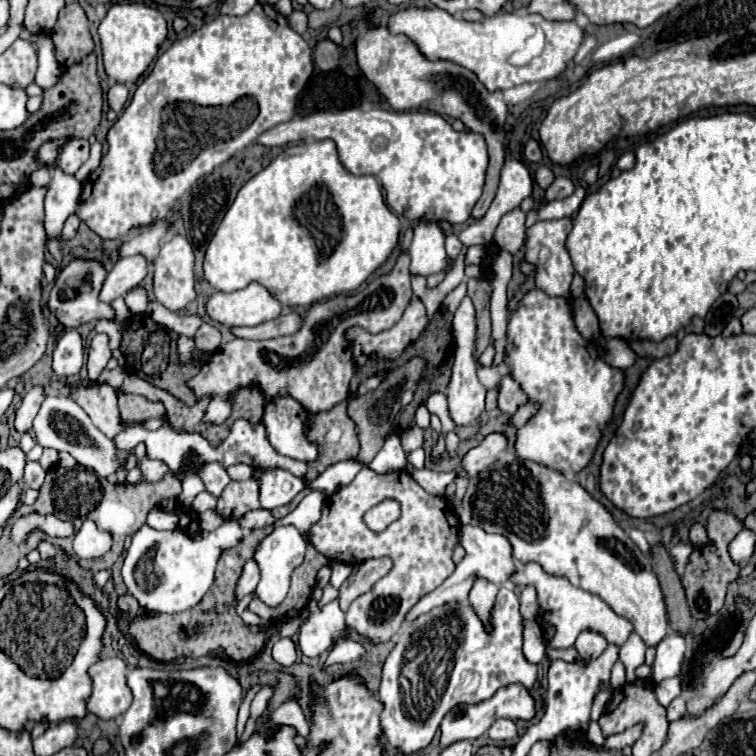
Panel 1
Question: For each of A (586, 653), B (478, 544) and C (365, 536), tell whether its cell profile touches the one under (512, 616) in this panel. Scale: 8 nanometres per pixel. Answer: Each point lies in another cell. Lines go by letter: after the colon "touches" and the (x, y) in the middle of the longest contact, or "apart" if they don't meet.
A: apart
B: touches (436, 607)
C: touches (399, 630)

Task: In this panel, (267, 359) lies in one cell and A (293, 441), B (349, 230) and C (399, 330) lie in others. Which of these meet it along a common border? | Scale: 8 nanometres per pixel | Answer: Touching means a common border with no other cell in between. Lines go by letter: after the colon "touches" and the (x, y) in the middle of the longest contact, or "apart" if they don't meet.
A: touches (289, 397)
B: touches (339, 293)
C: touches (370, 331)

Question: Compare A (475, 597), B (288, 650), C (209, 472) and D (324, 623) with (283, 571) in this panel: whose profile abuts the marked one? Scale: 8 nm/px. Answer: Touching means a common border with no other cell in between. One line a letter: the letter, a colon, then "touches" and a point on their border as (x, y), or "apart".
A: apart
B: apart
C: apart
D: apart

